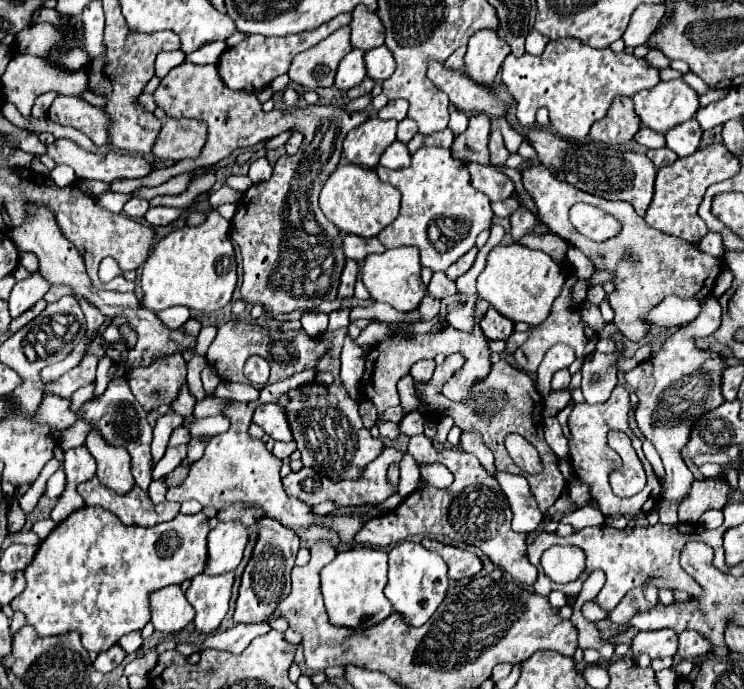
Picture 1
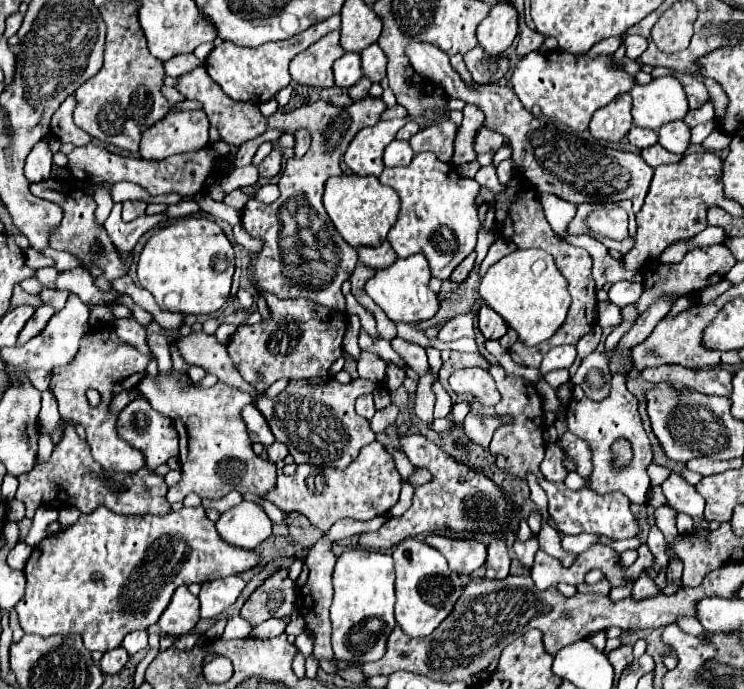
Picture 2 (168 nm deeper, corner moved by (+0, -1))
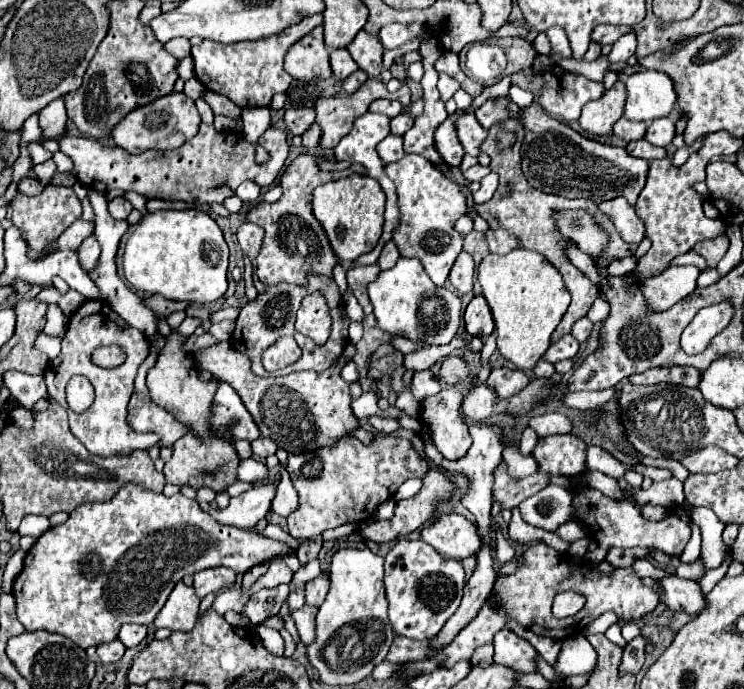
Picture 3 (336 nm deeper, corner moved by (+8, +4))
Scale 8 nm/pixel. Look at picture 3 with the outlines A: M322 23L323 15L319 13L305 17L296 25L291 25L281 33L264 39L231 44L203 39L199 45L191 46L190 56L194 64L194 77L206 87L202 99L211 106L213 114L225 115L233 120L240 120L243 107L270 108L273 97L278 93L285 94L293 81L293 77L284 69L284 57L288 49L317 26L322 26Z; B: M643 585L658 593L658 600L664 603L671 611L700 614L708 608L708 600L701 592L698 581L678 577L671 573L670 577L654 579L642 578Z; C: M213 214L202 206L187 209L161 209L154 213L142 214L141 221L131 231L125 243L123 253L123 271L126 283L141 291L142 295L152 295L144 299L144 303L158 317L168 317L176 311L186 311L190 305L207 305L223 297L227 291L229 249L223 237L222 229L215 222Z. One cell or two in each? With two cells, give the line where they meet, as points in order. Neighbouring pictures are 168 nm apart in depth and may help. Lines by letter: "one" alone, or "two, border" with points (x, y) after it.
A: two, border (206, 90), (212, 90), (227, 96), (241, 108)
B: one
C: two, border (152, 296), (154, 294), (163, 294), (173, 300), (186, 300), (190, 304)

